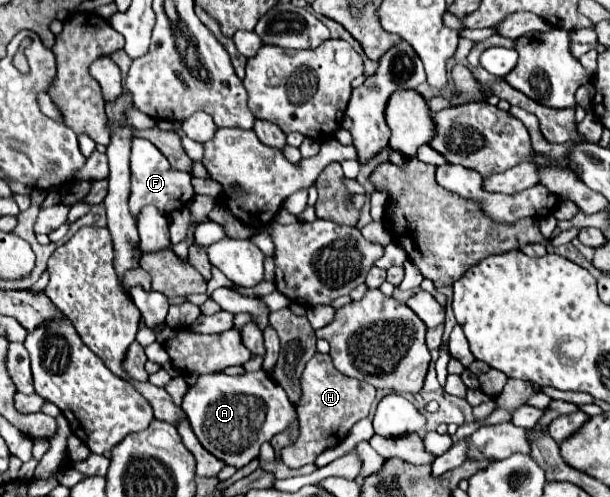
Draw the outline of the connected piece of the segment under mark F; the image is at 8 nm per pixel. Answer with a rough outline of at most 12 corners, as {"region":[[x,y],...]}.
{"region":[[134,138],[130,214],[164,216],[194,198],[190,174],[172,170],[146,138]]}

